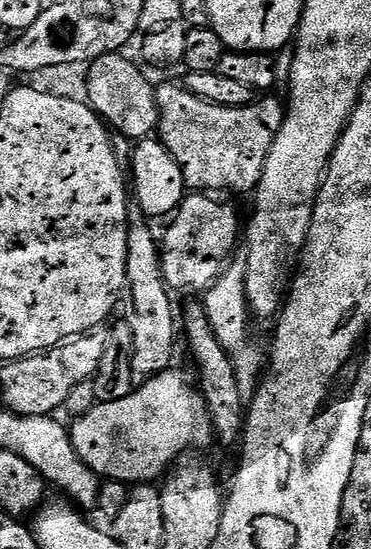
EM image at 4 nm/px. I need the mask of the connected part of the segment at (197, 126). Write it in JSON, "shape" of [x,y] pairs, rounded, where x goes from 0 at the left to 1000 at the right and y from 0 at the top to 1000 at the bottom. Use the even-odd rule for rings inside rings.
{"shape":[[[477,153],[423,160],[423,197],[434,202],[429,253],[482,295],[501,337],[542,353],[679,352],[768,220],[771,191],[725,182],[736,179],[704,179],[647,197],[615,197],[536,179]]]}

